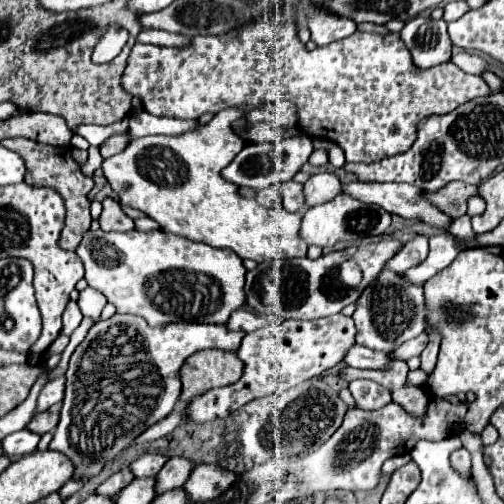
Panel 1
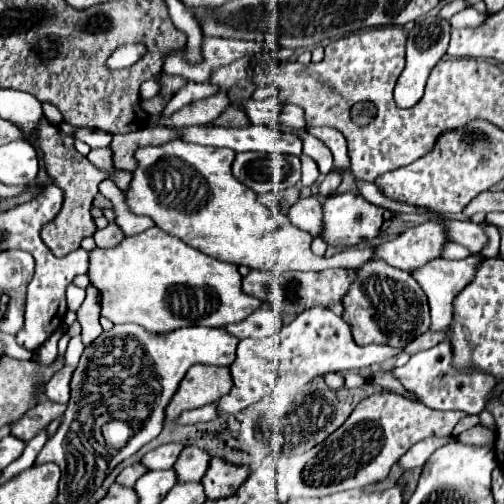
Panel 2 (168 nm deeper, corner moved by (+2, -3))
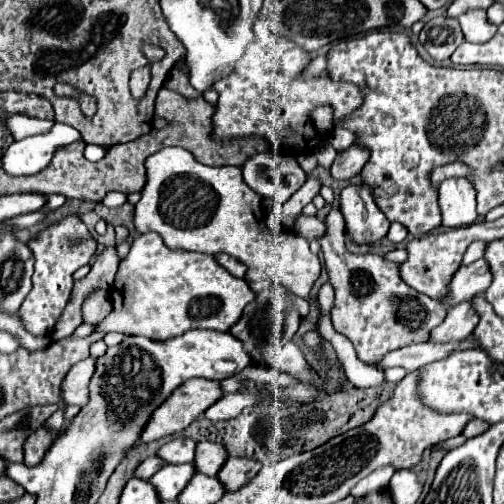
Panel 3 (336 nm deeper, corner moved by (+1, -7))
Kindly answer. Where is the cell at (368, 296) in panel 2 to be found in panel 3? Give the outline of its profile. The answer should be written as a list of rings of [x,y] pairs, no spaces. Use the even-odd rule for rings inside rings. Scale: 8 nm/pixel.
[[[335,206],[325,218],[325,234],[317,238],[329,284],[335,290],[335,306],[331,310],[333,328],[353,342],[357,356],[365,364],[373,364],[383,354],[413,342],[427,342],[429,332],[441,324],[447,314],[443,304],[409,288],[399,276],[397,262],[389,262],[377,254],[349,254],[343,242],[343,224],[343,216]]]

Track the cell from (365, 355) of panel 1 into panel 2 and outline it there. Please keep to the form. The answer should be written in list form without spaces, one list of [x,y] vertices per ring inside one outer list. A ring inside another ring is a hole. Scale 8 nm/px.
[[[448,340],[414,354],[406,366],[394,368],[392,372],[402,382],[402,386],[416,396],[418,402],[432,410],[462,410],[466,414],[480,414],[482,410],[486,410],[486,404],[490,400],[500,400],[500,394],[494,396],[498,380],[492,374],[486,374],[478,368],[474,368],[472,372],[458,370],[452,364],[452,346]]]

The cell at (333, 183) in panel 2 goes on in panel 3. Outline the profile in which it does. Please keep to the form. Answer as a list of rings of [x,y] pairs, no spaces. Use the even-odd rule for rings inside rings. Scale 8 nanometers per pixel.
[[[349,146],[347,150],[339,152],[333,166],[331,166],[331,176],[333,180],[349,180],[361,172],[369,158],[369,152],[359,146]]]

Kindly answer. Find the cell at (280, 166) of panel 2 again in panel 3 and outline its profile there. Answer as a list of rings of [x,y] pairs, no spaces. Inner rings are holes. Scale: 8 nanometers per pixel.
[[[261,152],[251,156],[241,166],[243,180],[249,188],[253,188],[263,198],[271,198],[279,204],[287,202],[287,198],[299,190],[299,174],[301,186],[307,180],[305,172],[297,164],[295,158],[285,158],[283,154]]]

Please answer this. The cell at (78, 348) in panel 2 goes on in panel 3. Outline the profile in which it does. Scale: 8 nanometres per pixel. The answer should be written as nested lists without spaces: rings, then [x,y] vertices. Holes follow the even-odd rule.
[[[155,232],[141,234],[133,242],[127,258],[123,258],[119,264],[119,270],[117,270],[117,276],[109,294],[111,294],[113,308],[107,314],[107,318],[95,326],[95,332],[115,330],[121,334],[147,336],[151,340],[169,340],[169,338],[185,334],[191,328],[229,332],[229,328],[241,318],[243,308],[255,300],[255,292],[247,286],[247,282],[229,274],[215,260],[215,256],[165,248],[165,242]]]

